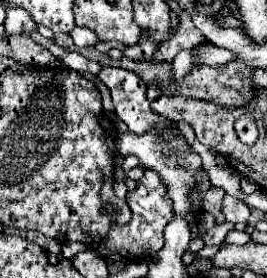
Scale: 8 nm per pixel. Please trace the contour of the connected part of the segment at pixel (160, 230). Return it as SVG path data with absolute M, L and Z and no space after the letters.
M144 169L144 177L138 181L138 187L126 195L126 201L132 209L132 221L126 227L112 227L106 239L96 247L96 251L104 257L120 255L122 259L146 259L158 253L164 247L164 227L174 219L174 207L170 197L166 195L166 185L156 171Z

